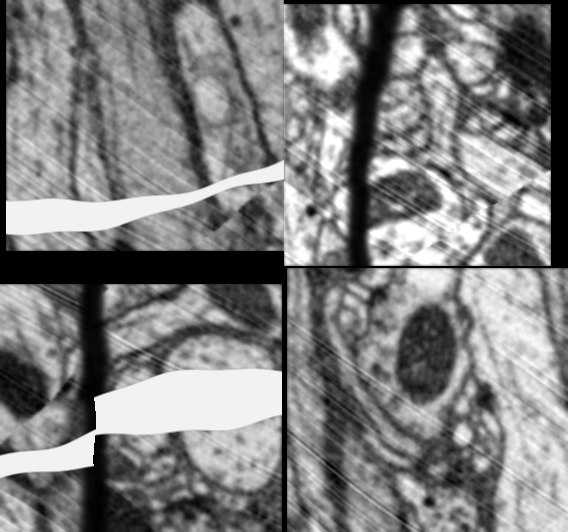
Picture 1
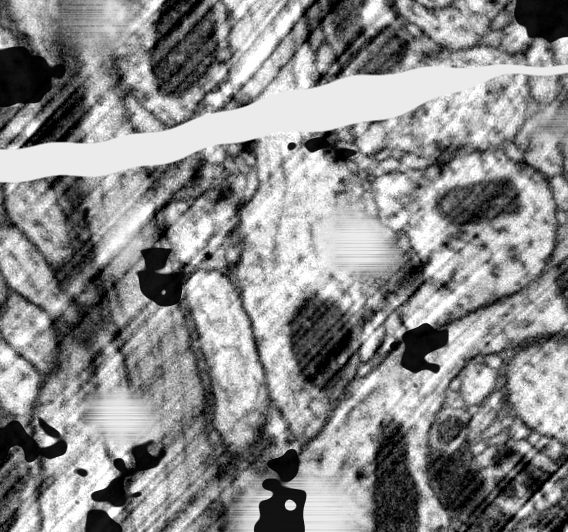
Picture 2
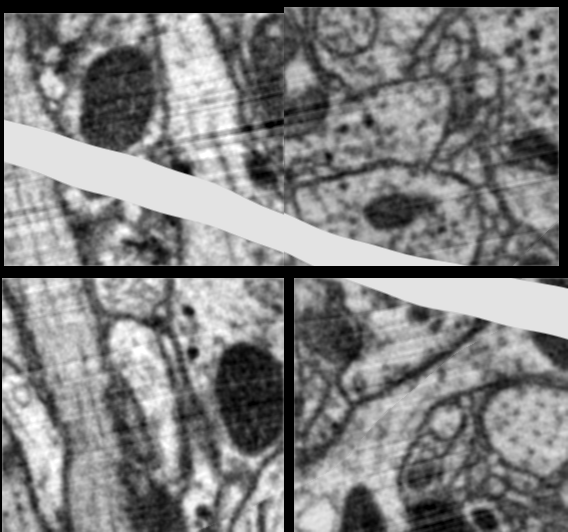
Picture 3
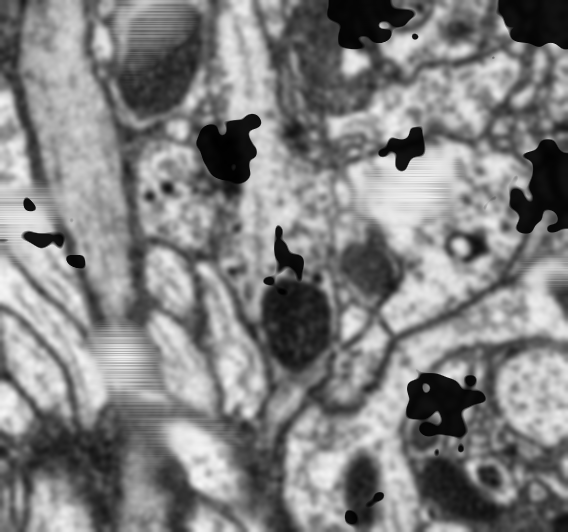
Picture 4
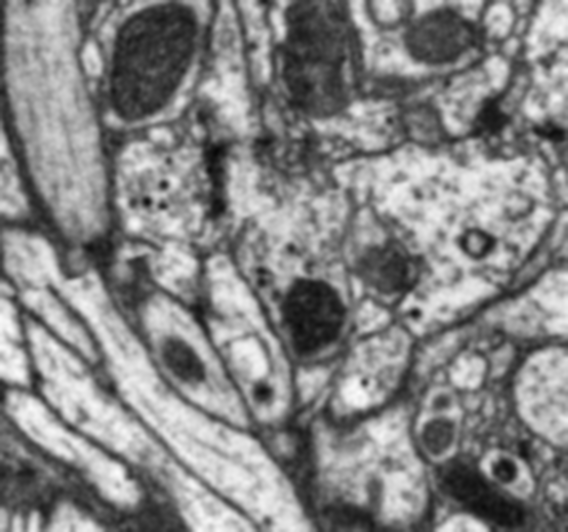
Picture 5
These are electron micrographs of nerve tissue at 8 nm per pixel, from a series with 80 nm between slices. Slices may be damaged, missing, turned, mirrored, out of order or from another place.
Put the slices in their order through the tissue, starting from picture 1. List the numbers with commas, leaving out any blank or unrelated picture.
1, 2, 3, 4, 5

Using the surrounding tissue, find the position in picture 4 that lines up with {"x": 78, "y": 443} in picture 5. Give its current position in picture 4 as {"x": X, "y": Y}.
{"x": 63, "y": 447}

